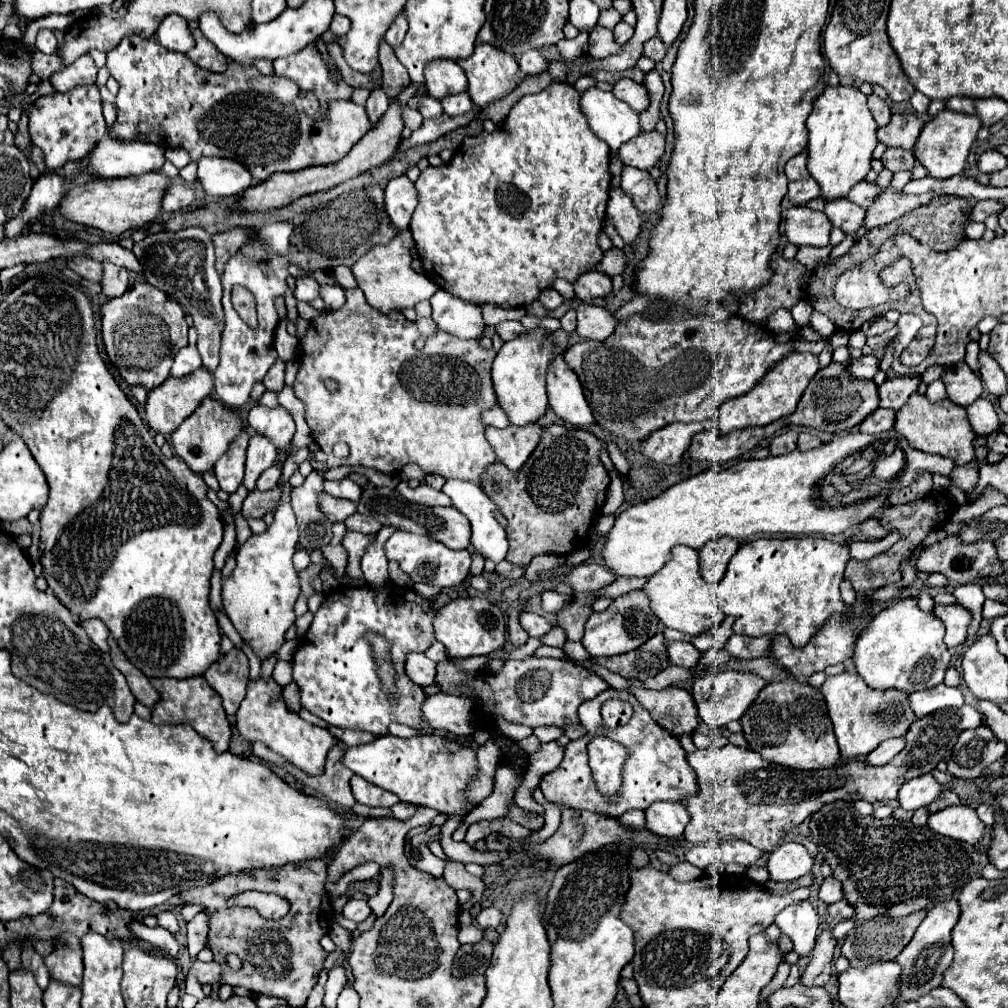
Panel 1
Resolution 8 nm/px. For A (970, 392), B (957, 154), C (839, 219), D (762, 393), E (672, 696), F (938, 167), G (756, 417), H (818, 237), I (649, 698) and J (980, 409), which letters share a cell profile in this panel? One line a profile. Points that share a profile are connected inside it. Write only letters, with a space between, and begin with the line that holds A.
A
B F
C
D G
E I
H
J

